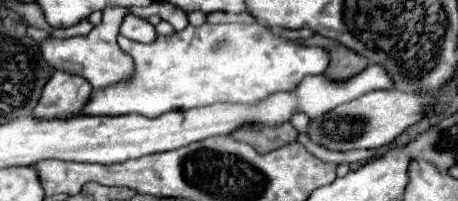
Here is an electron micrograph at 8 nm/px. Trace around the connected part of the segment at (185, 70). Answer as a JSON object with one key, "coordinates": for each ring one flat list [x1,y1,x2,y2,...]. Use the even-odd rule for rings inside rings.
{"coordinates":[[201,24,187,26,173,36,157,36,151,44,131,42,125,36,117,38,123,52,133,58,133,72,123,84,113,84,107,88,97,88,91,94,91,100,83,106,79,114,83,116,119,116,137,112,143,116,159,116,171,110,189,110,209,104,259,104,275,92,293,92,305,76,321,74,327,68,329,56,323,48,303,46,291,40,283,40,271,34,261,24]]}

